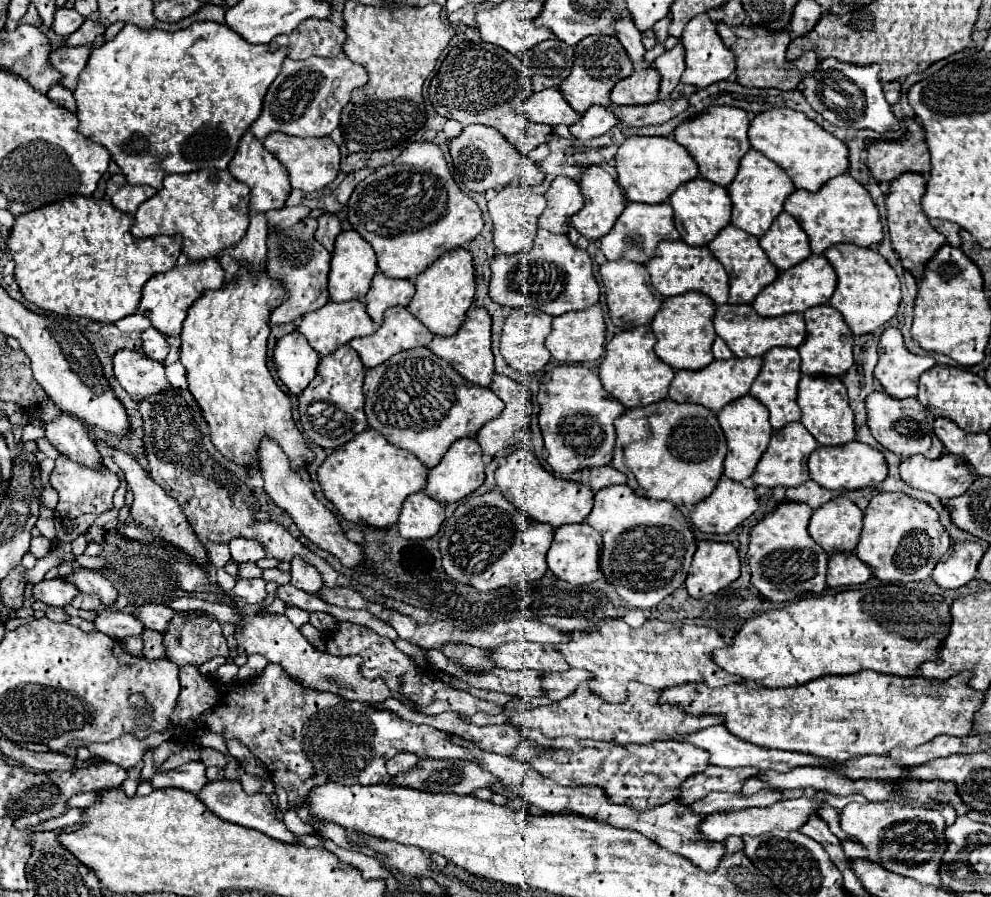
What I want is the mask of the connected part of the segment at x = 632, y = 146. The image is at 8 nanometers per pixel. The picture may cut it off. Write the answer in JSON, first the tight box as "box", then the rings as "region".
{"box":[615,137,699,205],"region":[[[627,137],[617,151],[615,169],[619,173],[619,185],[625,189],[627,199],[651,205],[667,201],[679,185],[699,175],[699,167],[687,149],[667,137]]]}

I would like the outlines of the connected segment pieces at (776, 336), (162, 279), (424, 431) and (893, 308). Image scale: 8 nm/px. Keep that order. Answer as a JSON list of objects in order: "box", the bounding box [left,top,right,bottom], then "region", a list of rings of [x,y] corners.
[{"box":[713,305,805,357],"region":[[[721,305],[713,317],[715,333],[729,345],[737,357],[761,357],[771,347],[799,347],[805,341],[805,321],[803,315],[783,315],[783,317],[761,317],[751,305]]]},{"box":[139,259,225,337],"region":[[[207,259],[199,263],[187,263],[185,267],[173,267],[167,273],[161,273],[157,277],[151,277],[145,287],[143,287],[143,299],[139,305],[139,311],[151,321],[151,325],[161,331],[163,335],[177,337],[181,333],[183,321],[187,317],[187,309],[201,297],[201,291],[209,289],[221,289],[225,283],[225,273],[223,267],[219,265],[217,259]]]},{"box":[363,347,505,469],"region":[[[427,347],[397,353],[379,367],[369,369],[365,375],[363,393],[365,393],[365,415],[369,427],[383,433],[389,443],[419,457],[419,461],[429,469],[441,461],[441,457],[445,455],[445,451],[451,447],[453,441],[463,437],[475,437],[477,431],[487,421],[499,417],[505,407],[503,401],[489,387],[469,383],[447,361],[433,355]]]},{"box":[825,243,901,335],"region":[[[847,243],[831,247],[829,251],[825,251],[825,255],[839,277],[837,289],[829,305],[843,315],[853,335],[867,335],[879,329],[897,313],[897,307],[901,303],[901,283],[895,269],[885,261],[885,257],[879,251],[861,249]]]}]

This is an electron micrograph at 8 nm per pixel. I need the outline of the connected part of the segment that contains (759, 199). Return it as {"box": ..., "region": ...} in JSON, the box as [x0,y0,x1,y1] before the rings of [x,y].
{"box":[727,149,795,237],"region":[[[749,149],[741,159],[739,173],[727,187],[727,191],[733,201],[733,225],[755,237],[761,237],[771,227],[775,217],[783,211],[783,203],[795,191],[795,185],[777,163],[773,163],[759,151]]]}

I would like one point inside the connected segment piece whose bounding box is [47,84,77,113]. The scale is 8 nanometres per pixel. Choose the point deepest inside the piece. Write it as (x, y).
(59, 94)

